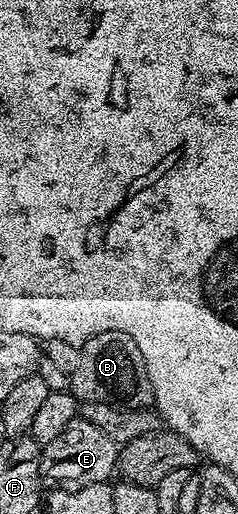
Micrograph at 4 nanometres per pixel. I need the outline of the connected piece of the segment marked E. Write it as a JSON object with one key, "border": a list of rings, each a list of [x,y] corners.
{"border":[[[75,420],[67,423],[67,431],[59,439],[43,446],[41,451],[41,484],[46,490],[79,491],[83,487],[104,485],[119,465],[119,446],[91,423]]]}

